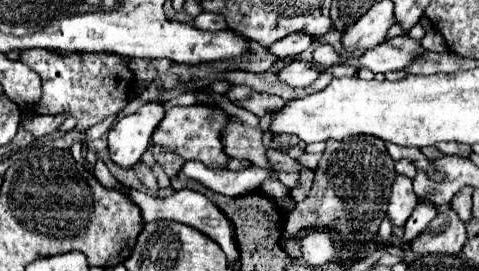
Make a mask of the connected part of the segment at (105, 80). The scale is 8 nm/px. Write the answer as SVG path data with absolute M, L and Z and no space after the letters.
M25 50L21 52L21 62L27 64L31 70L35 70L41 76L43 82L43 98L35 106L41 114L61 114L67 112L69 116L77 118L77 130L85 132L97 122L105 120L111 114L117 114L125 102L127 94L133 84L133 72L125 66L125 60L117 54L69 54L65 58L59 58L55 52L49 50Z

